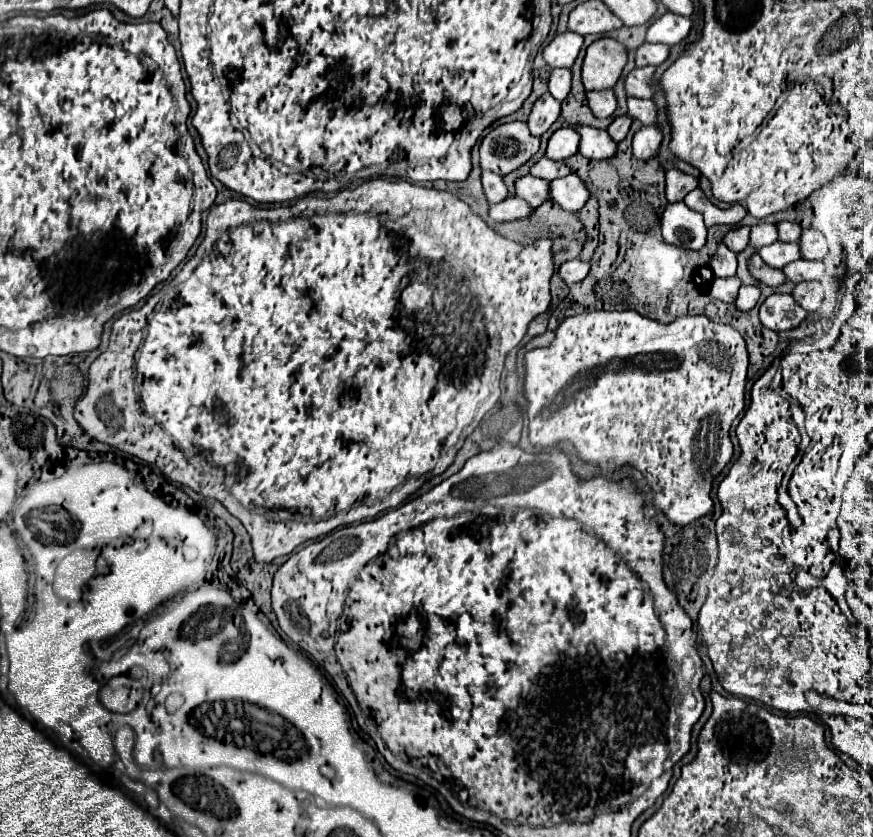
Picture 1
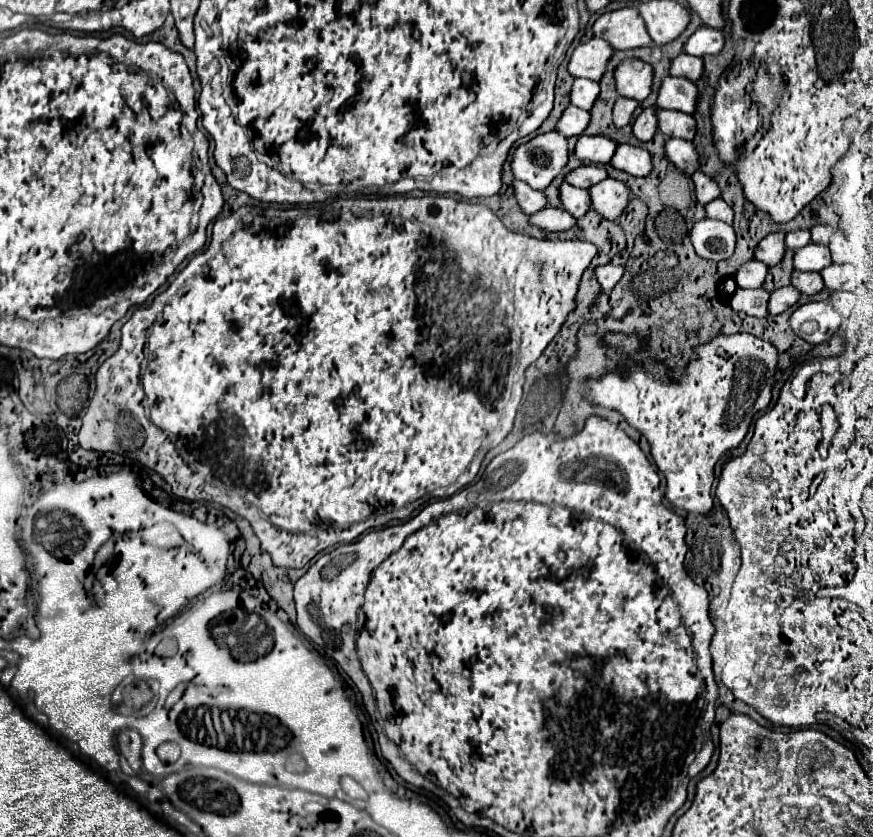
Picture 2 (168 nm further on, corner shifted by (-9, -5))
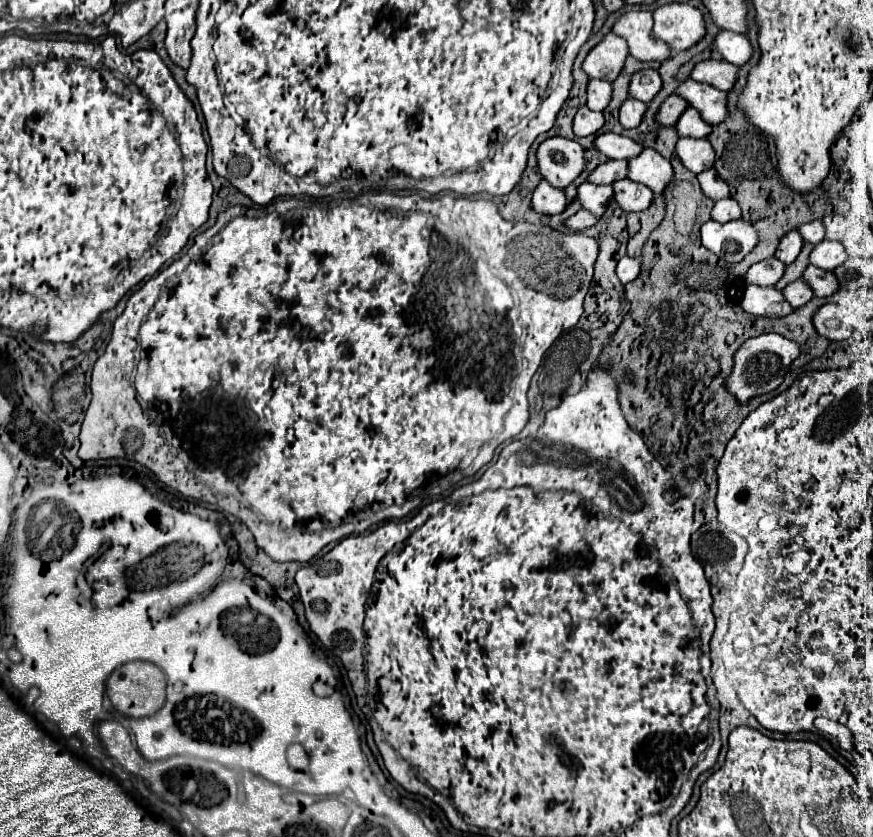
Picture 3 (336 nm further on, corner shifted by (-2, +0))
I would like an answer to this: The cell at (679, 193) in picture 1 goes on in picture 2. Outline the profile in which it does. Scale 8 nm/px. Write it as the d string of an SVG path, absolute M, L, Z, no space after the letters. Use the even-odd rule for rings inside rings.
M693 172L691 174L691 180L693 180L693 184L695 184L695 196L697 196L697 202L701 202L701 204L707 204L707 202L711 202L711 200L715 200L715 198L719 198L719 186L709 178L709 176L705 176L703 172Z

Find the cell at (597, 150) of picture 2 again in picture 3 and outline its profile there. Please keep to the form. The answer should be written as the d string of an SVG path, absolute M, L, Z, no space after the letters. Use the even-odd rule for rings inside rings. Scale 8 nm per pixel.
M604 133L598 135L594 141L596 149L606 155L608 159L630 159L638 153L642 153L642 145L636 143L630 137L622 137L622 135L614 135L614 133Z

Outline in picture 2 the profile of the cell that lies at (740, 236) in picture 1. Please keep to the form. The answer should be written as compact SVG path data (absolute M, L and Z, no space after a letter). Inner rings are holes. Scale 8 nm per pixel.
M781 232L777 234L769 234L765 236L757 248L755 248L755 258L765 262L767 266L775 266L781 258L783 258L783 252L785 252L785 244L783 244L783 236Z

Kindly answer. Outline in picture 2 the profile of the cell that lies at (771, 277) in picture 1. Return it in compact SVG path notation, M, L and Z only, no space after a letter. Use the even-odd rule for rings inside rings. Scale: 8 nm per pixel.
M795 270L791 274L791 286L797 288L801 294L817 294L821 288L823 288L823 280L817 272L799 272Z

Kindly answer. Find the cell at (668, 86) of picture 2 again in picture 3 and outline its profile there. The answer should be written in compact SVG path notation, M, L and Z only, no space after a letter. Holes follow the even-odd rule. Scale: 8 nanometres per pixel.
M684 81L676 95L682 95L694 109L702 113L702 119L710 125L718 125L728 117L728 95L724 91L714 89L712 85L704 85L698 81Z

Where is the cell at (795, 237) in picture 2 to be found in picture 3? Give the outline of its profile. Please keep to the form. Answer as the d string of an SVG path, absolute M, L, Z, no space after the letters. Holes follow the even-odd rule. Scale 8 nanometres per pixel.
M812 221L812 223L804 225L800 229L800 233L804 235L804 241L806 243L812 243L812 245L816 245L818 241L824 241L826 239L826 229L824 229L822 221Z

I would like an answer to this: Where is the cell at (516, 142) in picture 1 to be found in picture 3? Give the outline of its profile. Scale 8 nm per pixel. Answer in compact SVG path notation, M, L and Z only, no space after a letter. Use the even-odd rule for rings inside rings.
M552 137L538 149L538 167L552 187L566 189L586 167L584 147L578 141Z

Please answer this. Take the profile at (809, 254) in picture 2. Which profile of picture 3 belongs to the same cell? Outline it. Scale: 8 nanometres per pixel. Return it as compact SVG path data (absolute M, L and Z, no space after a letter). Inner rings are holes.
M822 241L814 247L814 251L810 255L810 263L820 269L826 269L826 271L834 271L846 259L848 259L848 253L842 247L842 243L838 243L838 241Z

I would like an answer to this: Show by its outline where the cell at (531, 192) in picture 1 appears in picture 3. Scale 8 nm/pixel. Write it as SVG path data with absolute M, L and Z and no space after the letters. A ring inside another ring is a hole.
M582 183L578 187L578 199L584 209L588 209L592 215L602 217L606 211L610 199L614 195L612 185L594 185L594 183Z

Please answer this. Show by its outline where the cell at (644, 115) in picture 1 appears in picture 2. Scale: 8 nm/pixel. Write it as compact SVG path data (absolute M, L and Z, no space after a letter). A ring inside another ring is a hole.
M655 108L657 116L657 128L669 136L669 138L681 138L681 140L693 140L695 136L695 120L691 114L679 112L679 110L661 110Z

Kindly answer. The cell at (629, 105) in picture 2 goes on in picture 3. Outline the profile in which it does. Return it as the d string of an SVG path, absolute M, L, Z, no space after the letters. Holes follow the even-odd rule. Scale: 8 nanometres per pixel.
M632 97L626 99L626 103L620 109L620 123L622 123L622 127L624 129L638 127L642 123L642 117L644 117L646 109L648 109L646 103L642 103L638 99L632 99Z

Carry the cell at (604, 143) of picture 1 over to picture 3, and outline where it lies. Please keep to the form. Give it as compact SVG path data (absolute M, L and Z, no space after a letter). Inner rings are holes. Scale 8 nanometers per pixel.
M646 147L638 157L628 159L628 175L632 181L650 187L656 195L664 195L664 191L674 183L674 169L670 161L650 147Z

